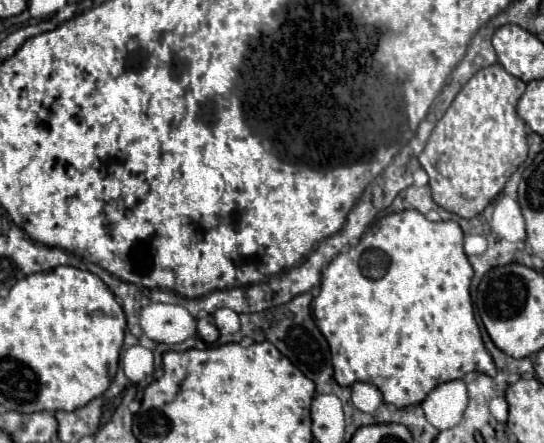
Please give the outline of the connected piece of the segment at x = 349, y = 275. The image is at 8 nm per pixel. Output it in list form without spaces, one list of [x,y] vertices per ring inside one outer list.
[[[415,209],[409,211],[401,211],[401,213],[391,213],[385,215],[381,219],[377,219],[369,231],[361,237],[361,241],[351,247],[349,251],[339,253],[325,269],[323,269],[323,279],[321,279],[321,293],[313,299],[313,319],[317,323],[317,327],[321,327],[321,333],[325,335],[325,339],[329,341],[331,347],[331,361],[333,361],[333,369],[335,369],[335,379],[339,385],[353,385],[355,381],[367,381],[373,383],[375,387],[381,389],[385,403],[395,405],[395,407],[407,407],[407,405],[419,405],[431,389],[435,389],[441,383],[453,381],[453,379],[463,379],[467,373],[479,371],[479,373],[487,373],[487,375],[495,375],[495,363],[491,359],[491,355],[487,353],[483,339],[481,339],[481,331],[479,325],[475,321],[473,315],[473,305],[471,305],[471,295],[469,295],[469,285],[473,279],[473,267],[463,251],[463,231],[459,227],[457,221],[439,221],[433,223],[429,219],[425,219],[425,215],[421,215]]]

